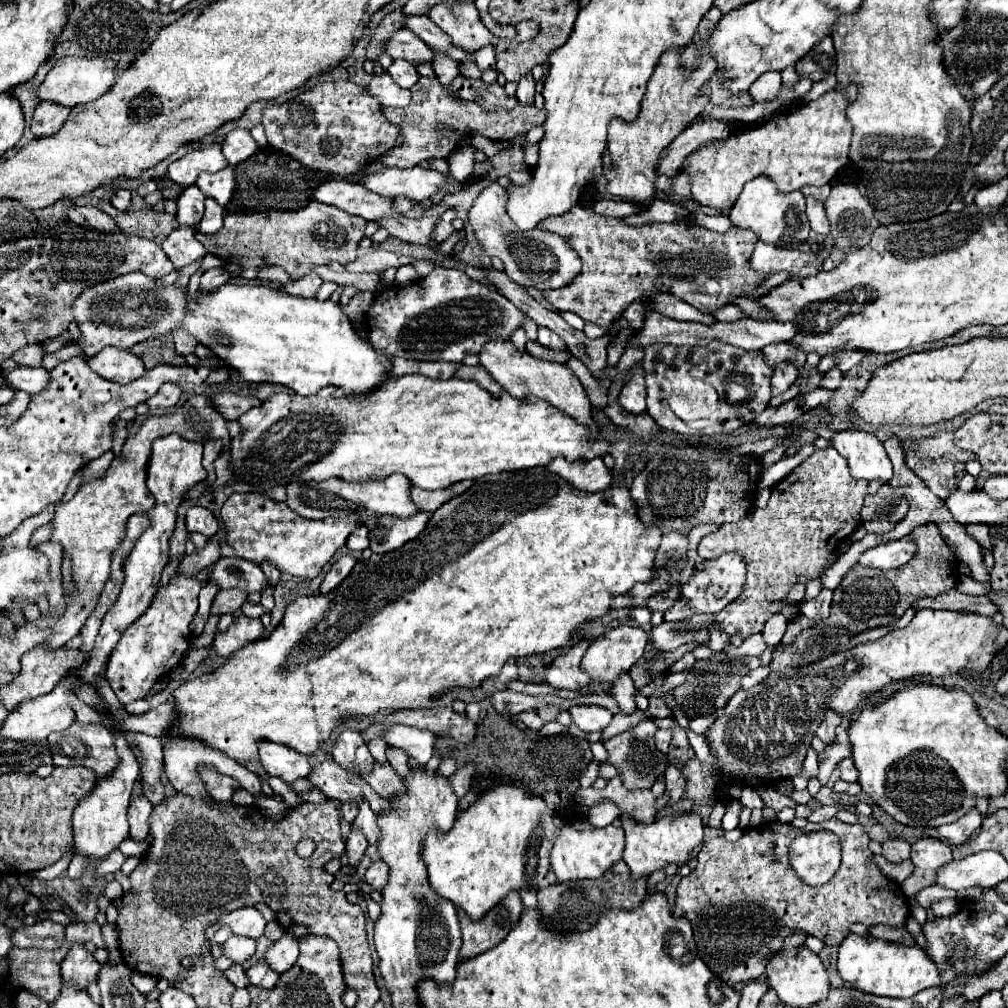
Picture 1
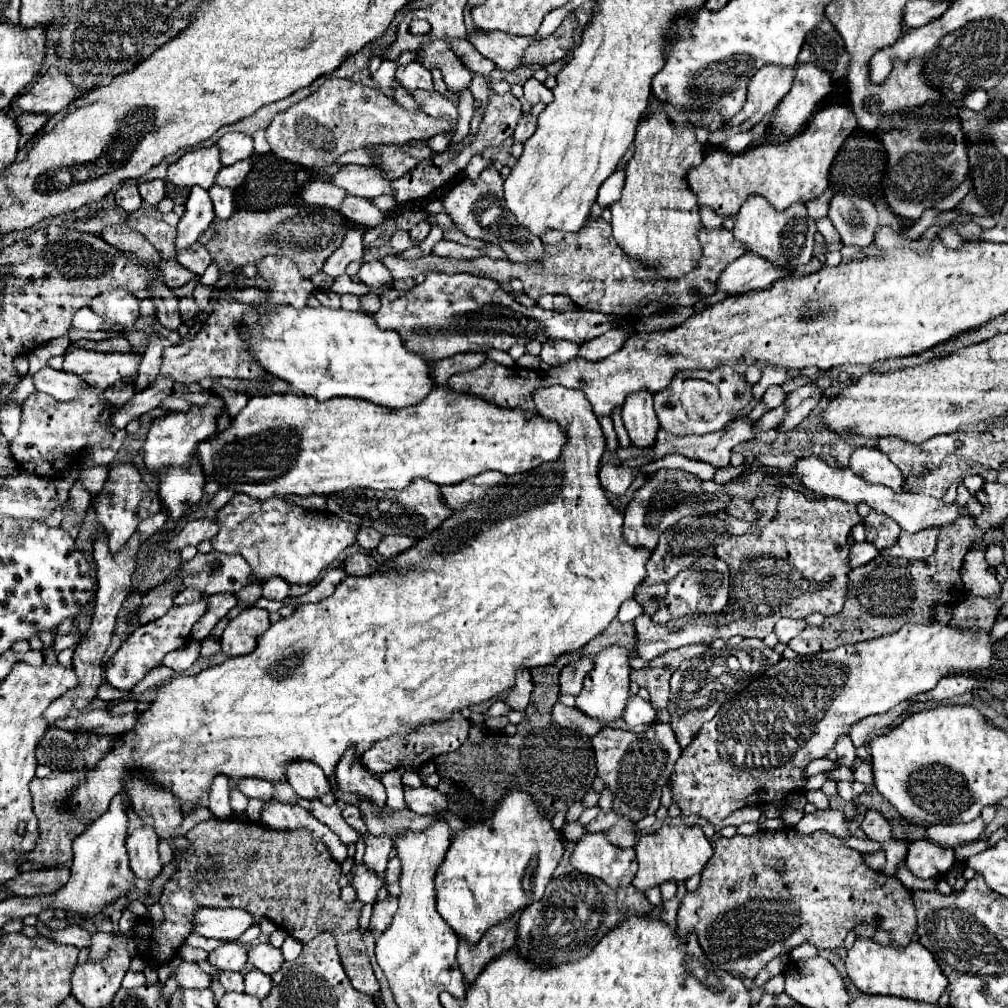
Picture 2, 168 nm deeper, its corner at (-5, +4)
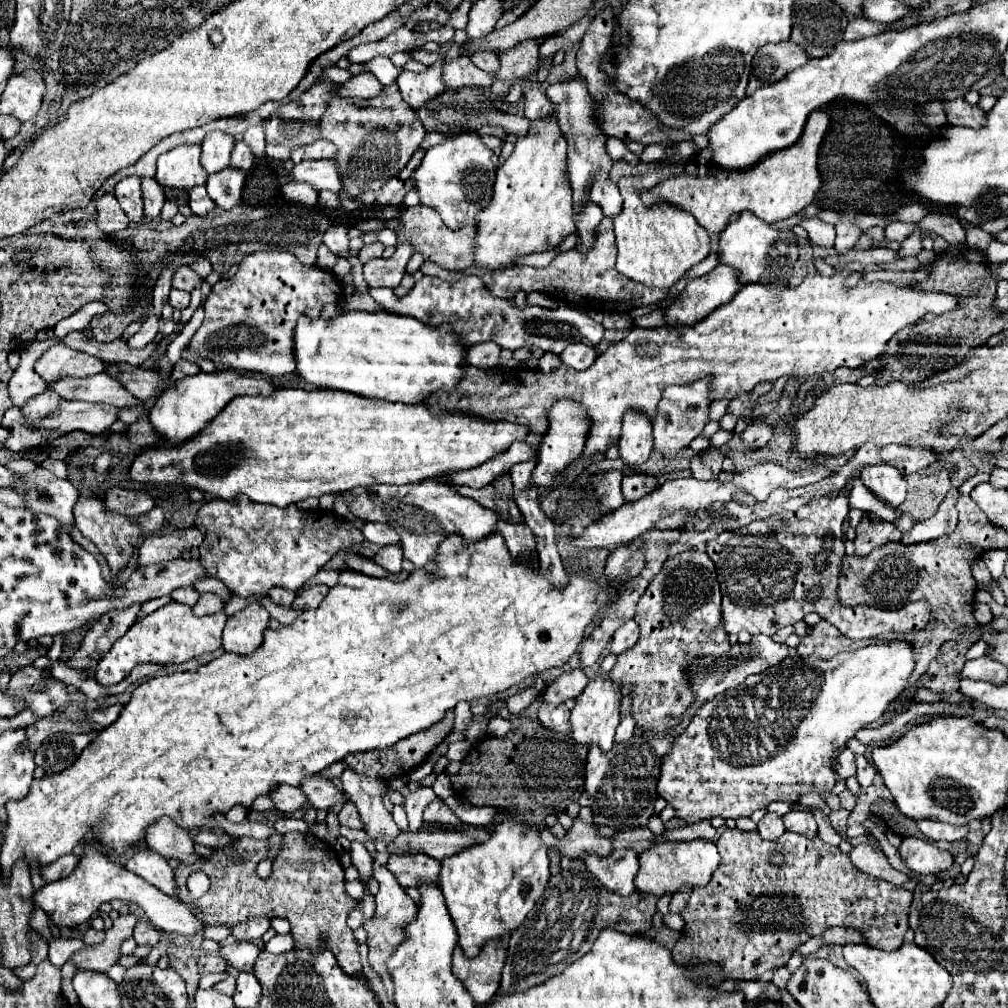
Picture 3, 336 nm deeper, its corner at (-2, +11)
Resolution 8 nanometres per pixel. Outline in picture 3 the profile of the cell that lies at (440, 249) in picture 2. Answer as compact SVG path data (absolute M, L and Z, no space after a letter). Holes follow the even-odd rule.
M427 205L409 207L399 215L401 229L397 229L399 241L413 243L415 251L423 253L427 261L433 261L449 271L463 271L473 265L475 261L475 227L463 227L459 231L451 231L443 225L439 213Z

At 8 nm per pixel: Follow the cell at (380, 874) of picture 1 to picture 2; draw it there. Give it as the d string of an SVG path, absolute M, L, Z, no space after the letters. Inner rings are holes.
M394 856L394 858L388 862L388 870L386 870L386 882L388 882L388 884L398 882L400 872L402 872L402 864L400 864L398 856Z

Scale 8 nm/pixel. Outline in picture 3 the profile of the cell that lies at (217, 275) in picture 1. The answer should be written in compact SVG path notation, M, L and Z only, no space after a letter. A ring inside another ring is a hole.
M171 289L169 303L171 303L175 309L185 309L185 307L189 307L189 301L191 301L191 295L189 295L189 293L183 293L183 291L179 291L179 289Z

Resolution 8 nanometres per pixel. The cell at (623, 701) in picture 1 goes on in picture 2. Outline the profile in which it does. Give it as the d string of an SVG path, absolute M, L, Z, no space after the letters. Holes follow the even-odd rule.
M640 696L628 698L626 716L624 716L624 722L628 726L638 726L638 724L650 726L654 720L656 720L656 710L650 706L650 702L642 700Z

